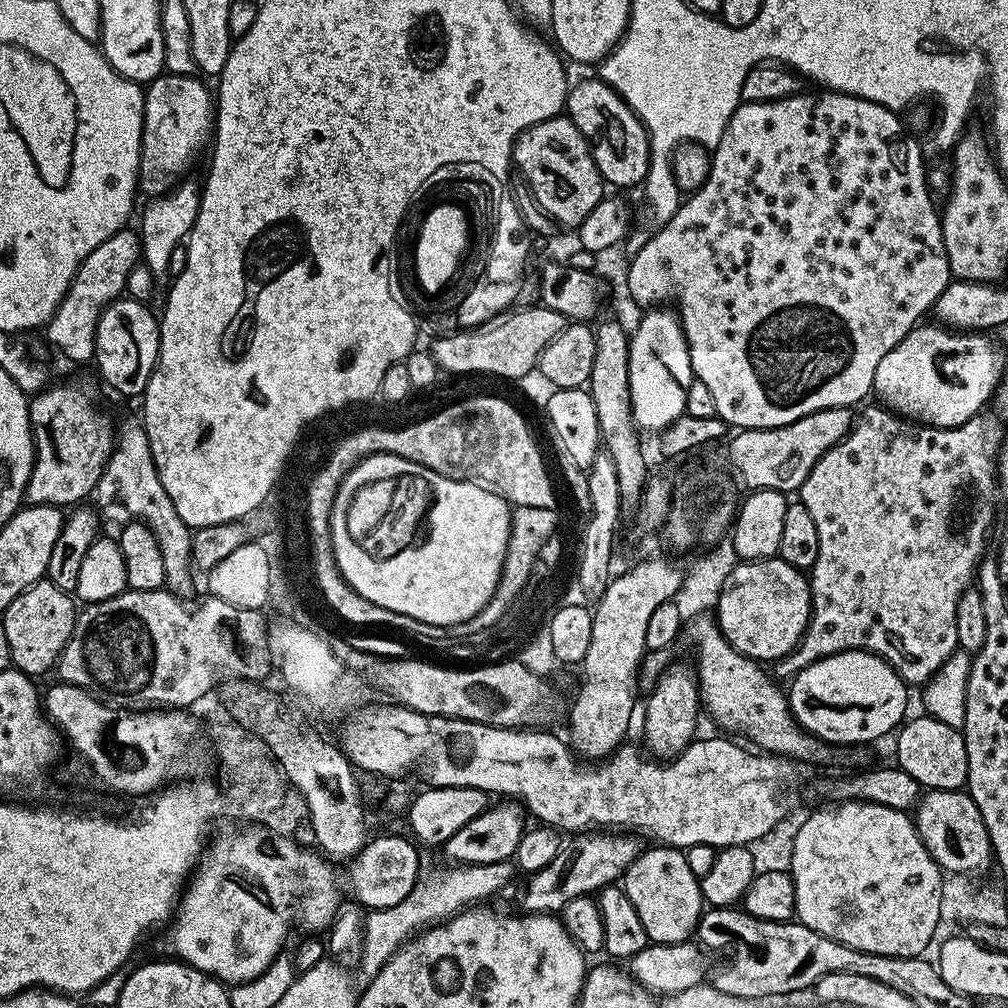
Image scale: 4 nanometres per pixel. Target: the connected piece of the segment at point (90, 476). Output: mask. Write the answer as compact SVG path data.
M76 386L47 387L29 401L28 420L32 423L34 463L24 491L29 505L65 506L88 500L112 454L114 428L86 402L85 392Z

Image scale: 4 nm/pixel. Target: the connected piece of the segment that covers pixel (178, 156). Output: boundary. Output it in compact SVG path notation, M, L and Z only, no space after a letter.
M164 72L145 87L138 173L143 191L156 192L152 194L165 191L170 176L184 171L207 140L209 143L215 123L215 99L206 88L206 82L196 78L199 77Z

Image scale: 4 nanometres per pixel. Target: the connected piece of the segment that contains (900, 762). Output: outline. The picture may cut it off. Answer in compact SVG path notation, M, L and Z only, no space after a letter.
M920 714L920 716L914 717L913 720L911 718L905 719L899 725L895 736L895 763L902 770L906 770L906 774L910 774L910 778L918 781L921 789L941 788L942 790L955 792L967 785L968 759L966 758L964 734L961 729L951 728L932 716Z

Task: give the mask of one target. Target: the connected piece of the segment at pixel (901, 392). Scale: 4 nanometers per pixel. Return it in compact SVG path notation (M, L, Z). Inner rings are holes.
M928 324L925 328L916 326L908 335L900 340L885 354L882 362L878 362L876 371L875 395L880 395L885 400L893 413L907 418L912 422L919 422L934 428L958 428L974 416L981 415L984 403L993 399L1000 377L1000 352L987 340L987 335L970 334L963 336L960 330L949 330L944 326Z

